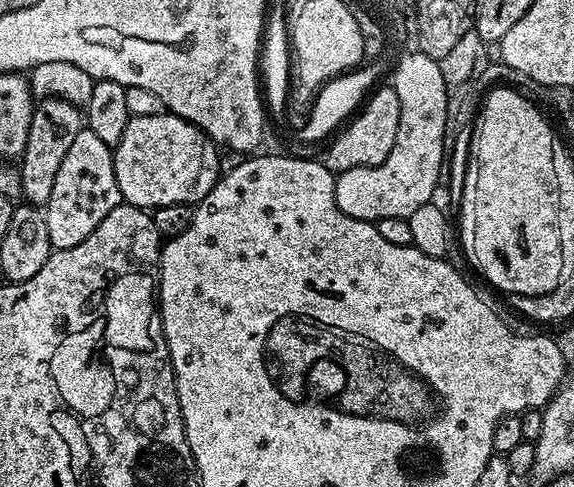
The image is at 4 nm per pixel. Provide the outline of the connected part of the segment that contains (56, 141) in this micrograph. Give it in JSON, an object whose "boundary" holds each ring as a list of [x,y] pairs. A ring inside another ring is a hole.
{"boundary":[[[45,97],[33,108],[31,125],[27,133],[27,145],[19,157],[19,174],[21,176],[20,198],[26,204],[44,208],[51,197],[51,189],[55,185],[55,173],[59,173],[59,164],[67,154],[71,141],[75,141],[75,133],[83,129],[83,111],[78,104],[68,103],[66,99]]]}

